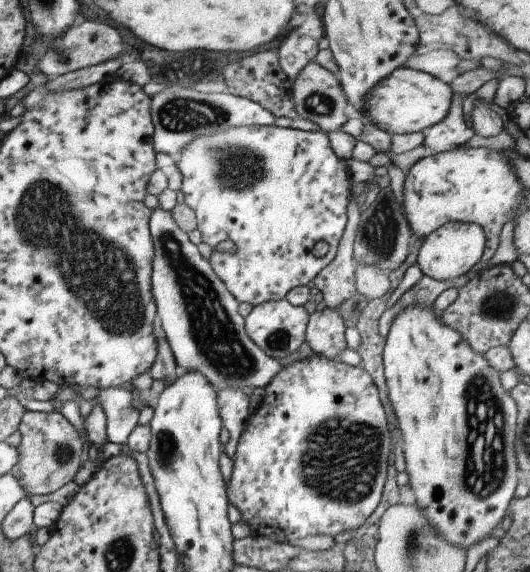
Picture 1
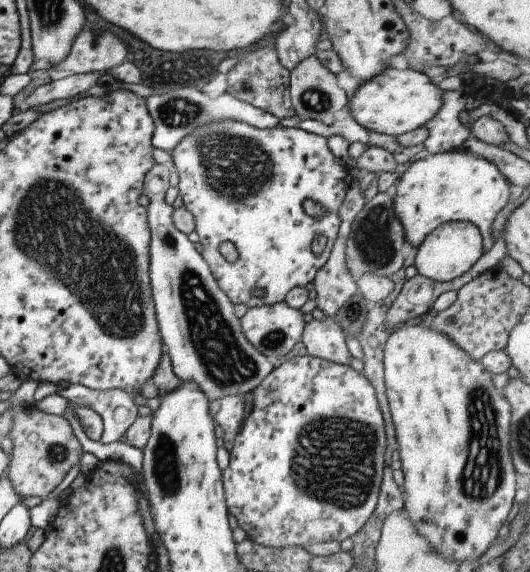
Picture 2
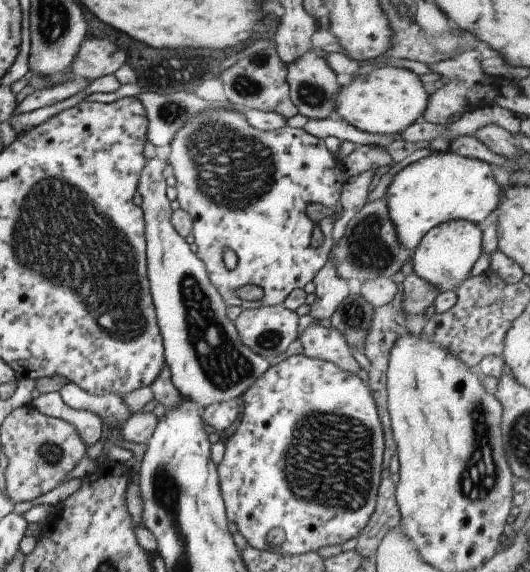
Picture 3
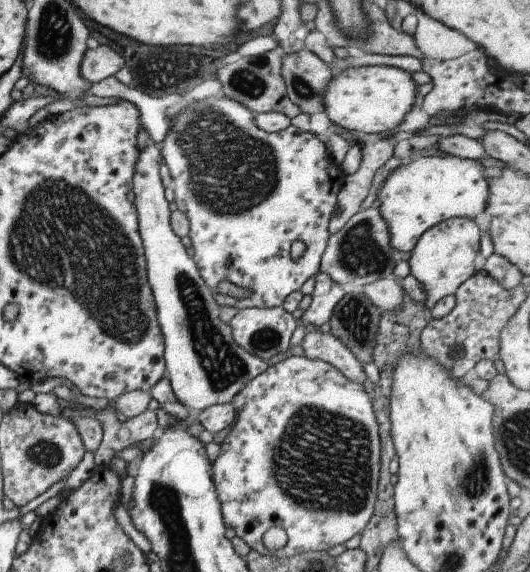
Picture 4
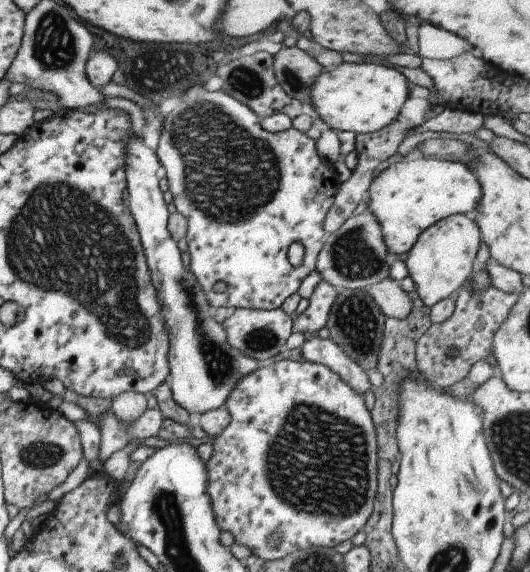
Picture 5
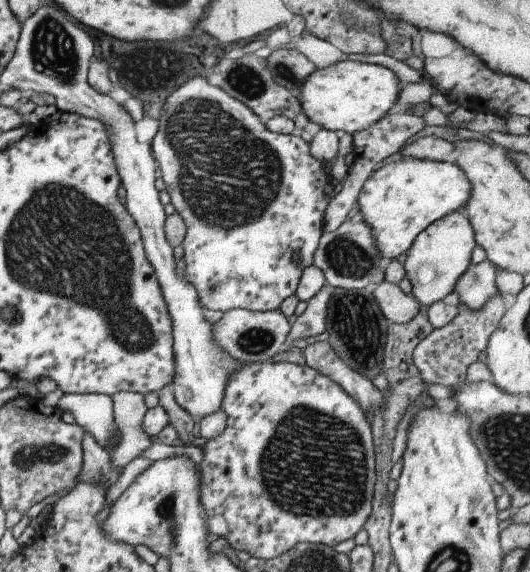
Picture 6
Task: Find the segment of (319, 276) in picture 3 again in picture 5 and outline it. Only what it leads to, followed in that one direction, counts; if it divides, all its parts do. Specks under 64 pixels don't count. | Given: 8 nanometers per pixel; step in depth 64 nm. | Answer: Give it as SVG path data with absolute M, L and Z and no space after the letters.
M325 279L315 286L313 294L308 298L308 306L293 320L292 332L305 332L315 335L327 322L329 308L333 298L337 296L337 289L329 286Z

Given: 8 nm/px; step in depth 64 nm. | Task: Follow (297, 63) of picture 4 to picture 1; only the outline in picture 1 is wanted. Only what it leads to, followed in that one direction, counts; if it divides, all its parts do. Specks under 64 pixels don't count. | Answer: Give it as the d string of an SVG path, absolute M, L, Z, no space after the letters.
M315 60L306 63L297 74L297 78L292 83L291 95L298 119L315 124L318 130L325 135L340 131L347 120L345 117L347 102L337 76L322 68Z

